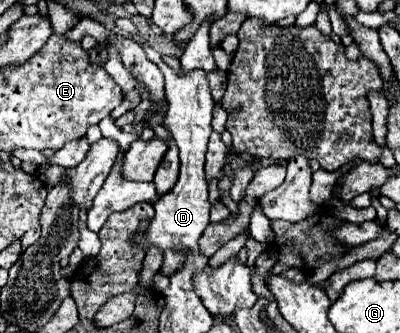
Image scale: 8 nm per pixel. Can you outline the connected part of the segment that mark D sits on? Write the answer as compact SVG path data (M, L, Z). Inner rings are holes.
M163 64L161 72L165 74L165 94L169 102L165 126L177 142L179 156L181 156L181 170L179 170L177 184L153 204L155 216L149 220L147 230L137 230L133 234L131 246L143 250L155 246L161 252L171 248L197 252L197 240L209 224L209 210L211 210L211 204L207 200L207 180L205 180L203 166L205 166L207 140L211 136L211 112L215 102L211 98L203 70L195 70L181 78L175 76L175 72L171 68L165 68Z

